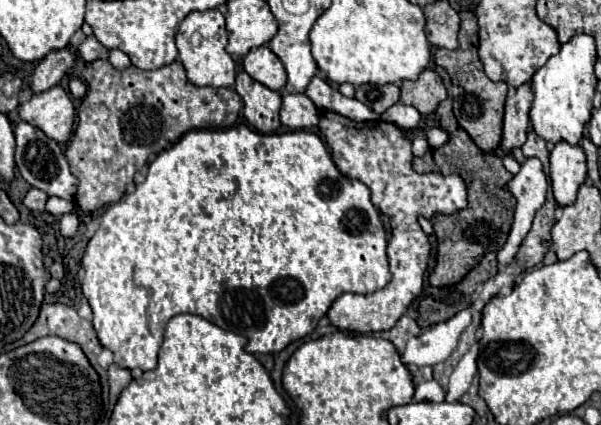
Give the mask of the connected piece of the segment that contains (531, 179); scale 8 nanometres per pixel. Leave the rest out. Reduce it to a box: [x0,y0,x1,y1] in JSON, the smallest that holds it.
[497,158,547,264]

